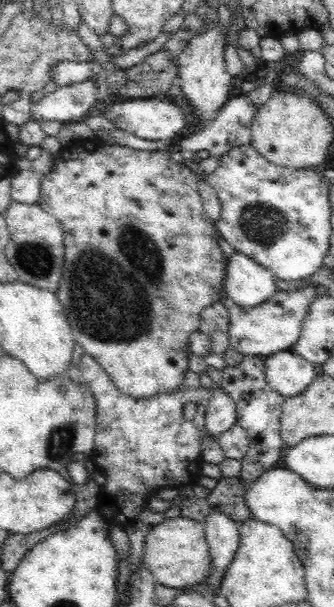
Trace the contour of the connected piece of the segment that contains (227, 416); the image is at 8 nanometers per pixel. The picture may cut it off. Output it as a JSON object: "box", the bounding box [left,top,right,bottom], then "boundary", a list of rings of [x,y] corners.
{"box":[205,389,237,437],"boundary":[[[214,389],[205,414],[206,431],[215,437],[237,422],[236,407],[224,389]]]}

